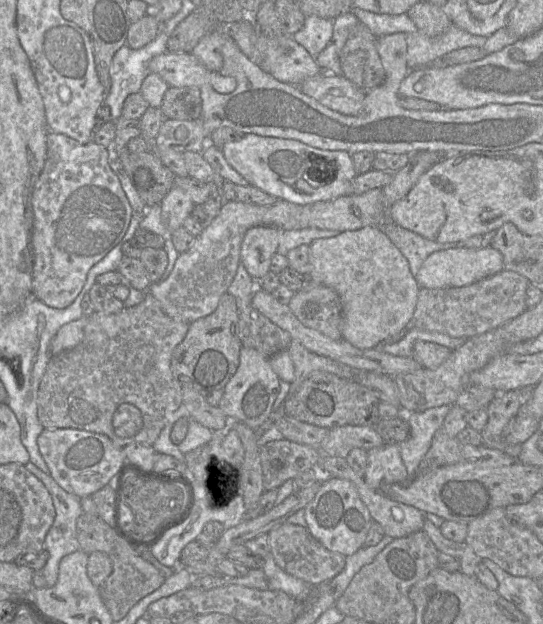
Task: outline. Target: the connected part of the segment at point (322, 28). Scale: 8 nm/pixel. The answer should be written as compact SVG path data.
M307 16L303 27L291 36L316 59L326 48L333 36L333 20Z

